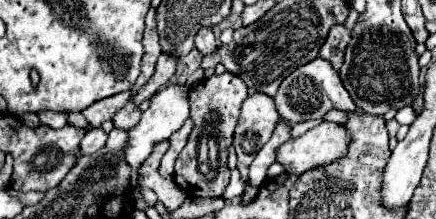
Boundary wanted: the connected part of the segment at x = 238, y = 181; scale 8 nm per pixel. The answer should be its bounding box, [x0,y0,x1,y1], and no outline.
[223,169,244,199]

